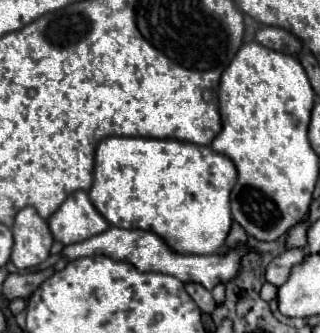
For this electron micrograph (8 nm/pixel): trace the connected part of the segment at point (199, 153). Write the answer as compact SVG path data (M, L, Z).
M106 137L98 143L94 163L94 183L88 191L92 205L114 227L150 229L166 237L166 245L176 253L216 253L232 229L230 191L236 183L234 163L210 147L182 143L174 139Z

